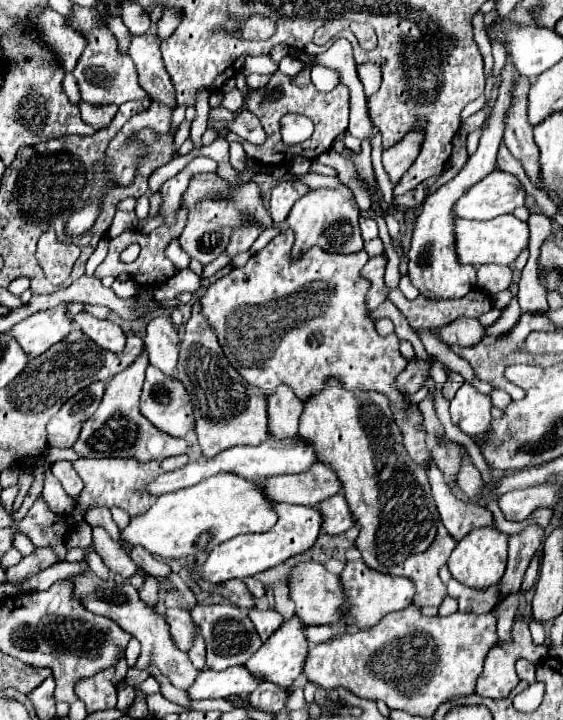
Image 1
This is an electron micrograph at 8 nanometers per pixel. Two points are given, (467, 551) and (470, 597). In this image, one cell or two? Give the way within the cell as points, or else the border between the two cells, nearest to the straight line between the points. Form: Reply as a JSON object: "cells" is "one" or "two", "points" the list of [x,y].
{"cells":"two","points":[[452,577],[476,589],[485,589],[502,581]]}

